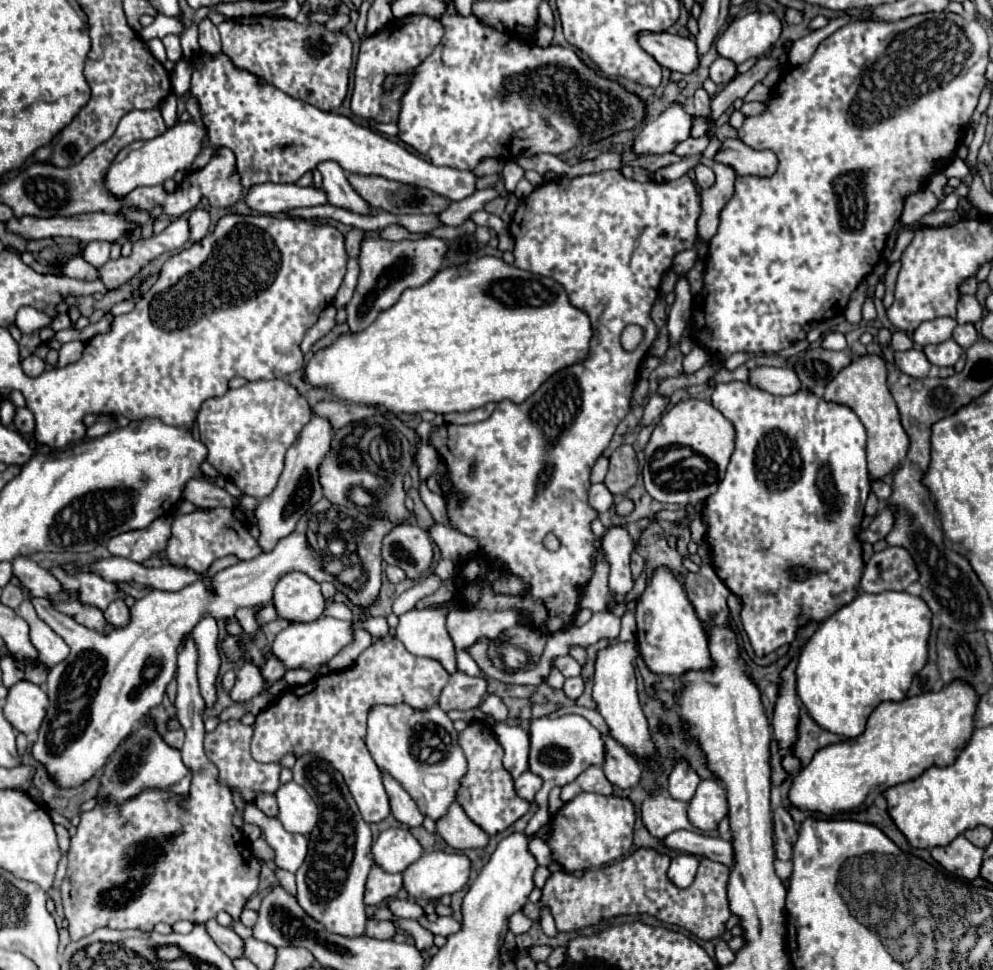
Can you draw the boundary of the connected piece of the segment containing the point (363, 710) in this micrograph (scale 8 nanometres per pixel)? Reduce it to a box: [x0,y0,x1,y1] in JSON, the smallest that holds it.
[251,638,449,824]

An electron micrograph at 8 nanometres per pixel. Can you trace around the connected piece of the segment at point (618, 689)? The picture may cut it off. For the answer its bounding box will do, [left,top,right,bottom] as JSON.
[593,640,657,758]

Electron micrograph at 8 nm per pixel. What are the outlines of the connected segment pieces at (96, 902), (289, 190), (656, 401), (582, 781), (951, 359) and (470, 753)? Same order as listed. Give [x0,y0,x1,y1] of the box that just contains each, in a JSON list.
[[61,638,261,940],[245,184,327,214],[641,394,669,426],[561,766,613,802],[925,340,963,366],[455,720,531,836]]

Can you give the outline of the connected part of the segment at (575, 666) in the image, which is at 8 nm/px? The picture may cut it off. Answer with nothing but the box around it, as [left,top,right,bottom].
[553,656,583,678]

